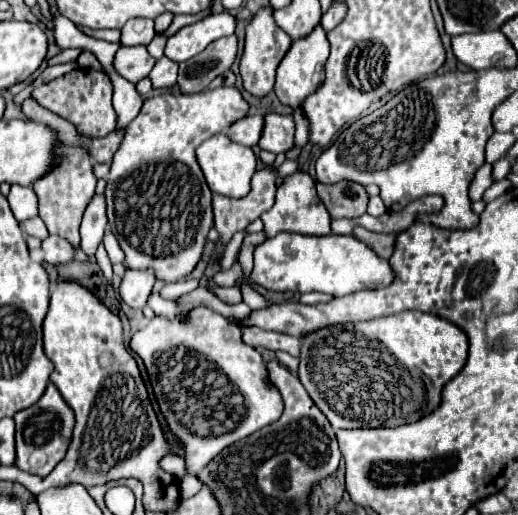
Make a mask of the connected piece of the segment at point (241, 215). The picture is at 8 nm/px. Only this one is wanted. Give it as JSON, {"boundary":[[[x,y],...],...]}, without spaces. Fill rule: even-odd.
{"boundary":[[[286,159],[282,167],[278,169],[278,173],[272,173],[270,167],[264,167],[264,169],[256,171],[256,175],[252,177],[252,191],[250,191],[246,197],[242,197],[242,199],[228,199],[228,197],[222,197],[222,195],[214,195],[214,201],[212,201],[212,205],[214,205],[214,227],[216,227],[218,233],[220,233],[220,241],[228,243],[236,231],[246,229],[246,227],[248,227],[252,221],[256,221],[264,211],[268,211],[268,209],[274,205],[272,197],[276,195],[276,185],[274,185],[276,177],[286,177],[296,172],[297,169],[298,160]]]}

